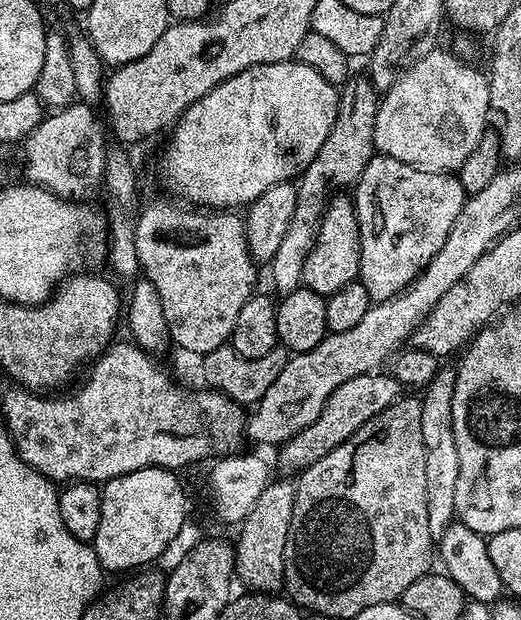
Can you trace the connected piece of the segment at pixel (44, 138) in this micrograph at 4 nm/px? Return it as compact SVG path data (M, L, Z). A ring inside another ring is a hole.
M73 103L49 112L32 134L24 138L24 173L31 184L75 202L101 192L110 149L104 146L104 129L92 109L88 103Z

